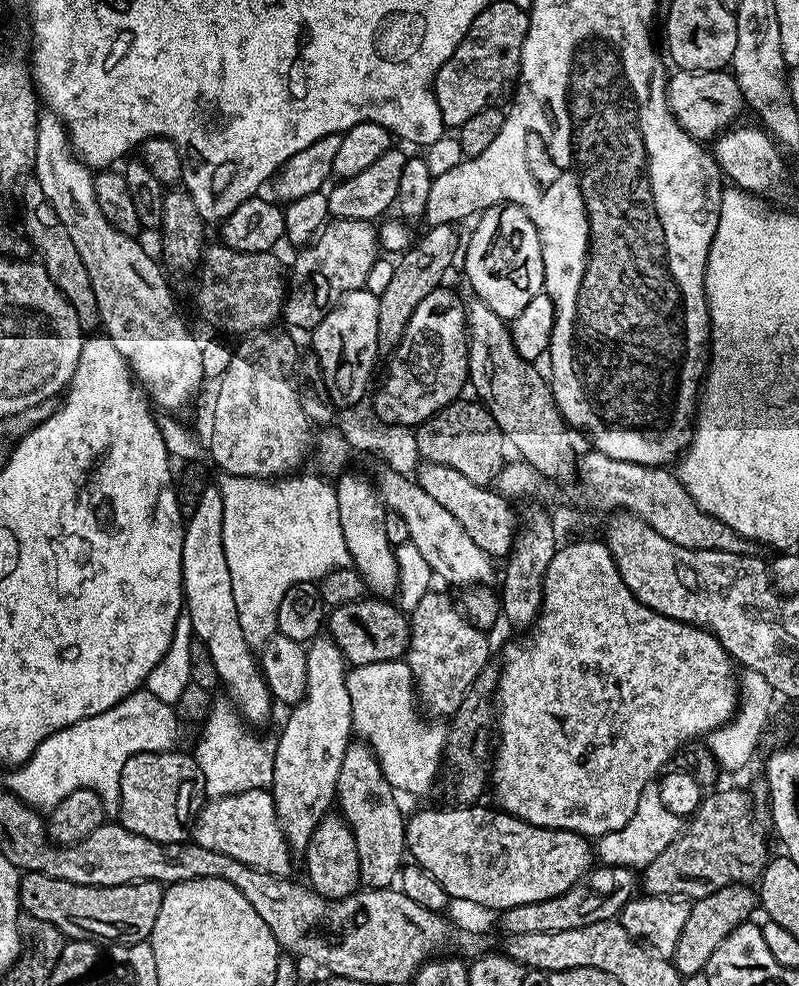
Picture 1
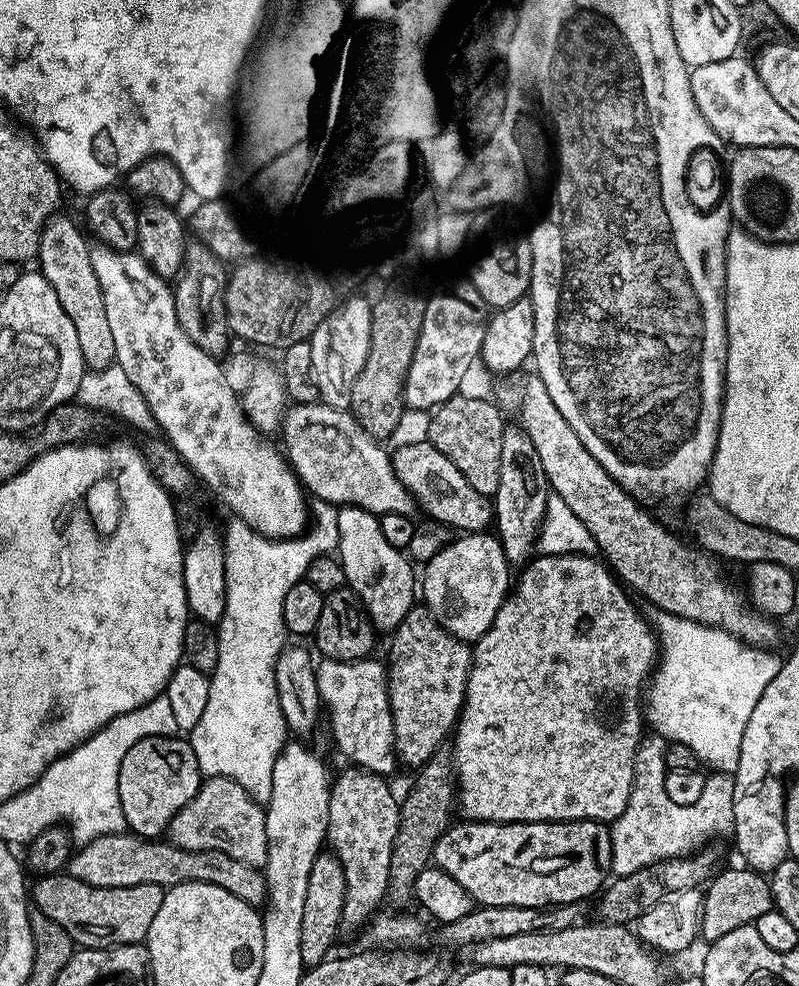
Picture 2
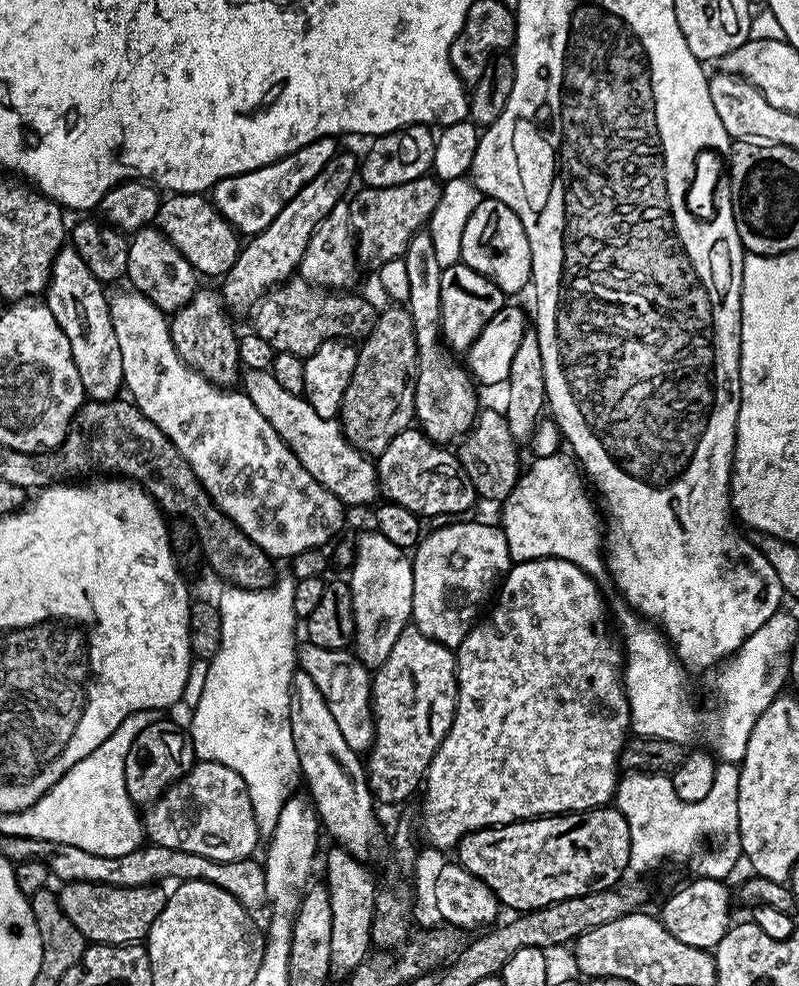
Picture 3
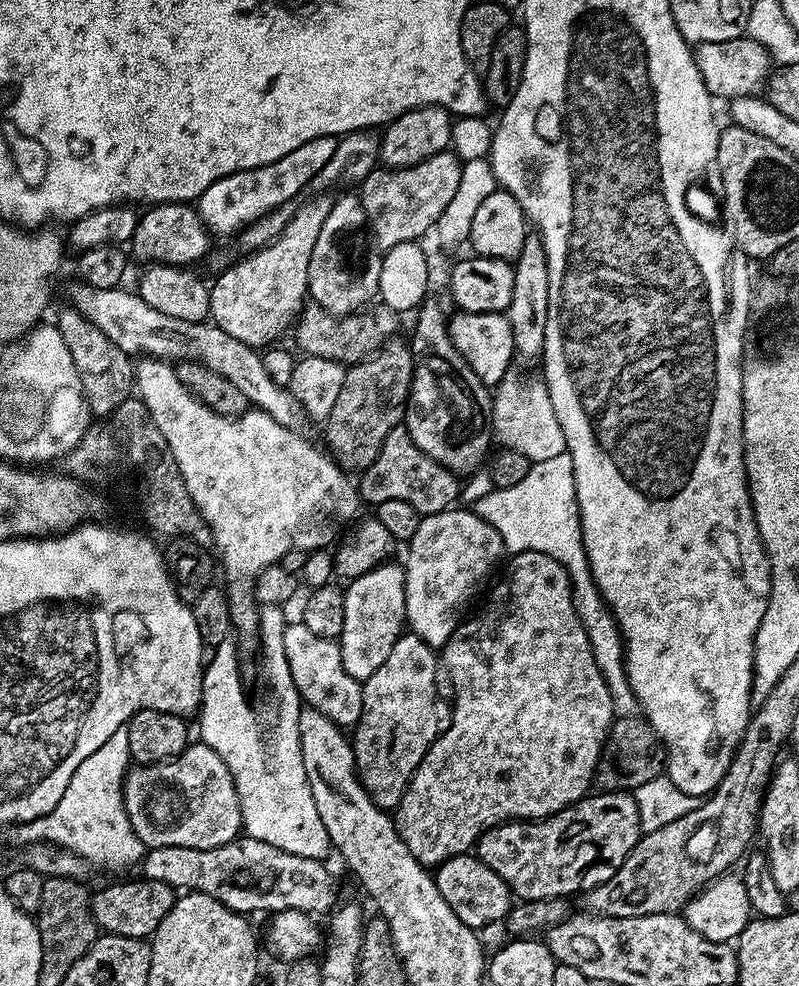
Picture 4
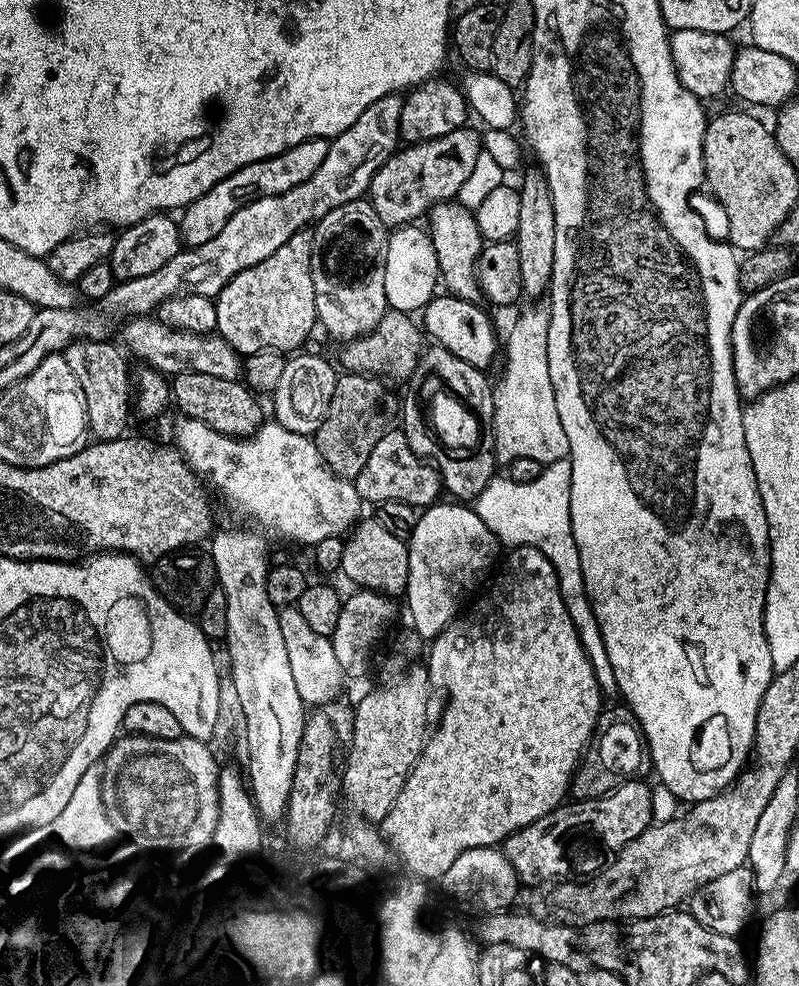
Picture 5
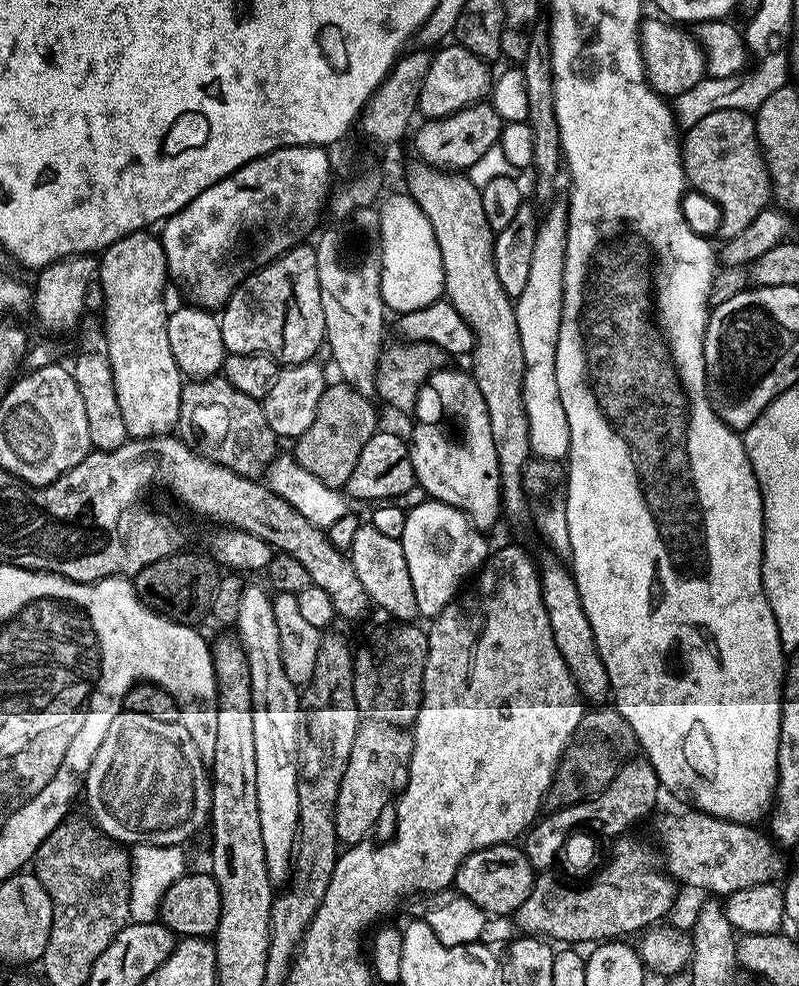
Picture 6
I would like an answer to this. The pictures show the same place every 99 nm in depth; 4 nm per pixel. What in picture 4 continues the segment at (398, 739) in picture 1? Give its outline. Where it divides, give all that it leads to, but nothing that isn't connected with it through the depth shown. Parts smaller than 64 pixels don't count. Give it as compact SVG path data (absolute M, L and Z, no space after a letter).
M303 622L285 623L282 646L286 650L286 666L290 666L290 678L300 691L301 701L307 707L326 714L341 728L351 729L362 718L362 684L346 674L342 666L342 654L337 641L318 638L311 630L306 630Z

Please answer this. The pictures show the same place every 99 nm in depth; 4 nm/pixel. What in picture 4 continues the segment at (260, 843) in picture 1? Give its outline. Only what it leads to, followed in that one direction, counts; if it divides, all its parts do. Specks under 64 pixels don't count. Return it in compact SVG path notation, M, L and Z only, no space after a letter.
M199 742L189 743L180 755L170 760L129 767L124 777L124 805L130 826L134 826L134 834L138 834L145 849L194 846L198 850L210 850L226 846L242 832L234 778L226 762L210 746Z

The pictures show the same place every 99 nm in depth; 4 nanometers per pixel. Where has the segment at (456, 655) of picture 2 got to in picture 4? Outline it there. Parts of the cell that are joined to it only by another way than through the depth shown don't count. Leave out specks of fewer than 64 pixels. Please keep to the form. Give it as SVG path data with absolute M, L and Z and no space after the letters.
M411 630L394 642L390 658L362 684L362 718L350 736L356 775L366 794L380 808L394 810L402 802L413 772L442 728L436 713L438 652Z

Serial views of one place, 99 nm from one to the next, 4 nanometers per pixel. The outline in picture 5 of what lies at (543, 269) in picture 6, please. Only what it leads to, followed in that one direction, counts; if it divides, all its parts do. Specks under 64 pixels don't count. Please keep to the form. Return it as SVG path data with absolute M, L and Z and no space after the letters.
M524 312L508 332L508 350L503 351L504 377L495 381L492 401L496 409L492 419L496 463L507 466L518 458L534 458L541 466L568 459L568 439L558 418L554 386L550 382L548 344L548 313Z

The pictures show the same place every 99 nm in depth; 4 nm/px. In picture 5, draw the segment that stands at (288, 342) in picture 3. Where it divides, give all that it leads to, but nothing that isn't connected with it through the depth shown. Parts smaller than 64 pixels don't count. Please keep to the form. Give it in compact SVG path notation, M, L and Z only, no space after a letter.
M389 310L383 318L374 326L372 332L362 337L349 340L343 345L340 352L339 367L345 373L362 372L365 376L383 378L385 381L400 380L407 382L414 374L414 370L420 361L420 355L426 347L426 336L421 325L412 321L413 317L406 312Z

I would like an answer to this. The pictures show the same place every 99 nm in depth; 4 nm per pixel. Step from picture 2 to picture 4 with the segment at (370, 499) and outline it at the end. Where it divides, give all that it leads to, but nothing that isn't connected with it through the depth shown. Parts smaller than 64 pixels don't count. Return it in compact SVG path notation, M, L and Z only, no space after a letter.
M89 286L81 287L75 303L79 311L84 313L92 324L114 342L122 351L143 354L148 358L157 358L172 362L197 362L205 364L210 370L222 374L242 394L246 394L249 405L255 406L259 411L270 414L274 422L293 430L303 429L306 417L302 406L292 397L285 385L274 382L270 374L266 374L264 357L257 349L243 344L238 338L230 338L226 330L222 330L211 322L197 322L183 320L181 316L162 310L154 310L135 291L127 292L124 286L112 289L96 289Z

